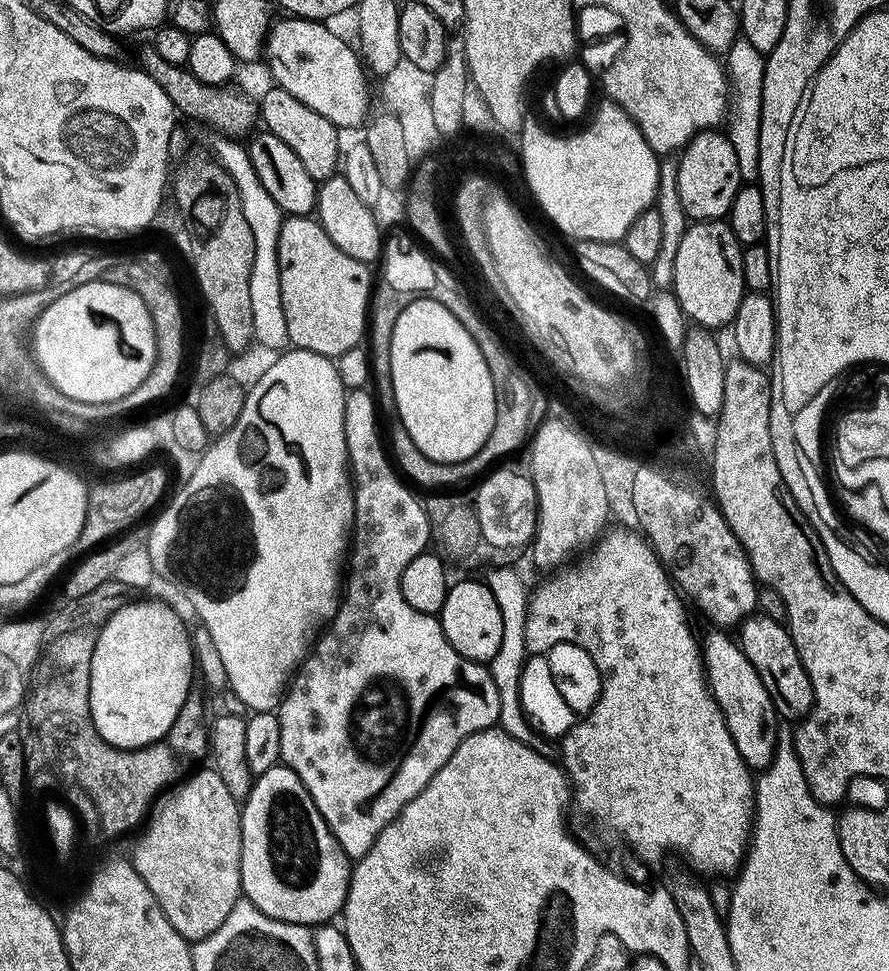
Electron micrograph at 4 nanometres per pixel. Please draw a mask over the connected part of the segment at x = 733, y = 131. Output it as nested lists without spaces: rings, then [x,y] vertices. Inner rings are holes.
[[[737,37],[726,53],[729,75],[729,110],[726,135],[734,147],[743,183],[757,183],[760,177],[762,82],[765,80],[765,57],[744,37]]]

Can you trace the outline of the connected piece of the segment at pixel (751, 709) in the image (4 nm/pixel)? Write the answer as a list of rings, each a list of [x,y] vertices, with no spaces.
[[[712,630],[705,640],[703,637],[702,655],[708,689],[722,710],[730,738],[734,738],[734,746],[738,746],[738,754],[742,754],[749,768],[763,770],[770,766],[776,753],[778,713],[770,694],[766,694],[766,686],[762,686],[762,678],[758,678],[758,670],[754,670],[739,643],[728,636],[731,635],[727,631]]]

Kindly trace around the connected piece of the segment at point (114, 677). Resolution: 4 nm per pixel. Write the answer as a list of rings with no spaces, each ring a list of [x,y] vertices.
[[[136,598],[105,621],[95,639],[88,705],[98,734],[115,748],[147,748],[149,744],[163,741],[178,715],[178,710],[186,702],[188,692],[194,688],[190,628],[180,621],[179,614],[170,605],[163,604],[160,600]]]

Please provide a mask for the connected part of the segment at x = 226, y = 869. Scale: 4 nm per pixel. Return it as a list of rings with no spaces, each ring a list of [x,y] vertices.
[[[205,766],[201,772],[194,773],[189,780],[181,779],[175,786],[169,787],[152,805],[146,817],[146,823],[139,833],[139,835],[141,834],[140,841],[137,842],[132,856],[130,855],[130,863],[136,867],[136,873],[140,875],[142,882],[146,882],[150,894],[154,894],[154,898],[160,909],[166,914],[170,926],[174,926],[174,930],[178,930],[178,934],[183,940],[195,942],[214,934],[218,930],[218,926],[222,926],[222,922],[226,922],[226,914],[230,914],[230,910],[234,910],[234,906],[242,898],[240,890],[240,810],[241,805],[230,794],[230,790],[226,790],[226,782],[222,782],[222,778],[215,770]]]

